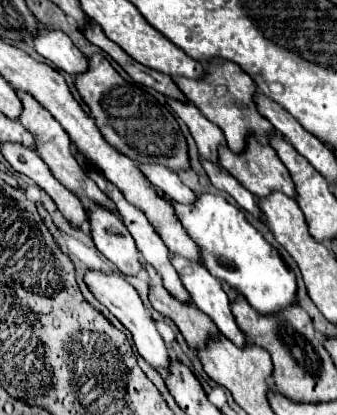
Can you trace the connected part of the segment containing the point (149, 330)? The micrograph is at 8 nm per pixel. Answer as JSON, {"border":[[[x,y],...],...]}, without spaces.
{"border":[[[89,271],[85,275],[85,283],[89,285],[89,289],[93,291],[93,295],[123,323],[123,327],[131,333],[131,341],[135,343],[137,351],[141,353],[141,357],[155,369],[167,373],[171,367],[171,357],[169,357],[169,349],[163,341],[163,337],[159,335],[153,317],[149,315],[149,311],[145,309],[143,301],[139,299],[137,291],[125,281],[123,275],[103,275],[99,271]]]}

